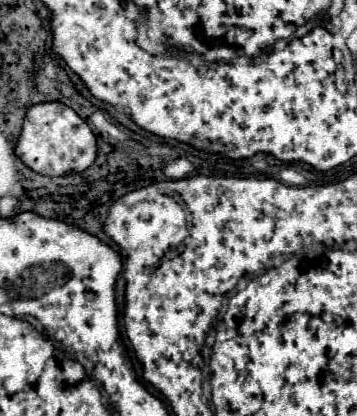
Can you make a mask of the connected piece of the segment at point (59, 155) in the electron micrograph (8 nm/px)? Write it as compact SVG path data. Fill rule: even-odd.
M60 101L38 103L32 105L24 117L16 155L40 175L54 177L66 173L82 173L96 161L96 137L86 121L68 105Z

